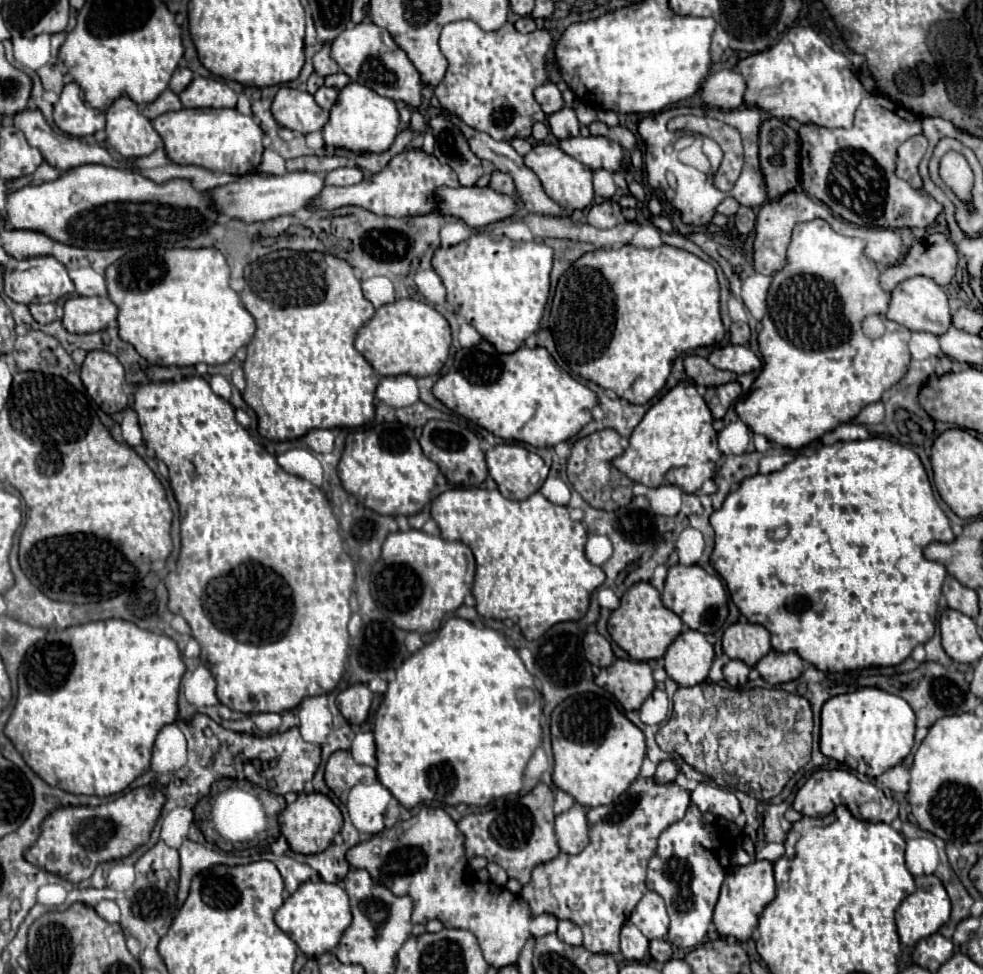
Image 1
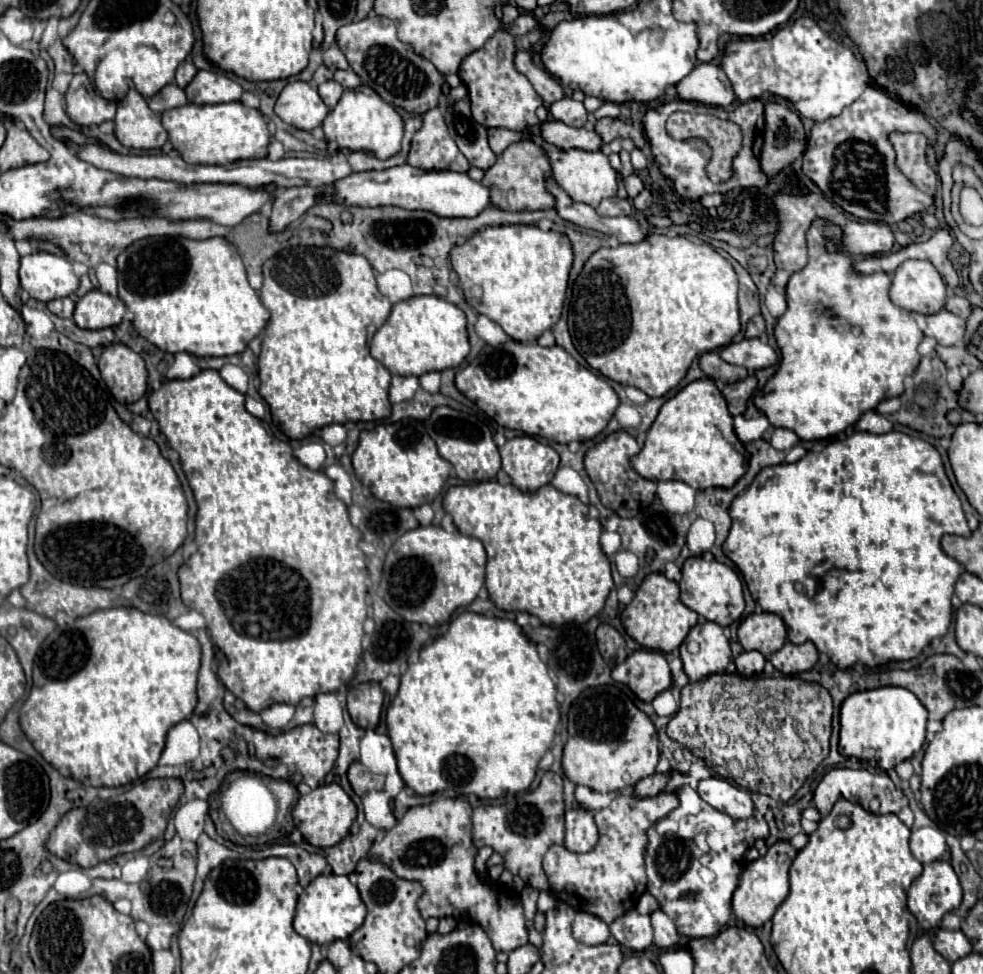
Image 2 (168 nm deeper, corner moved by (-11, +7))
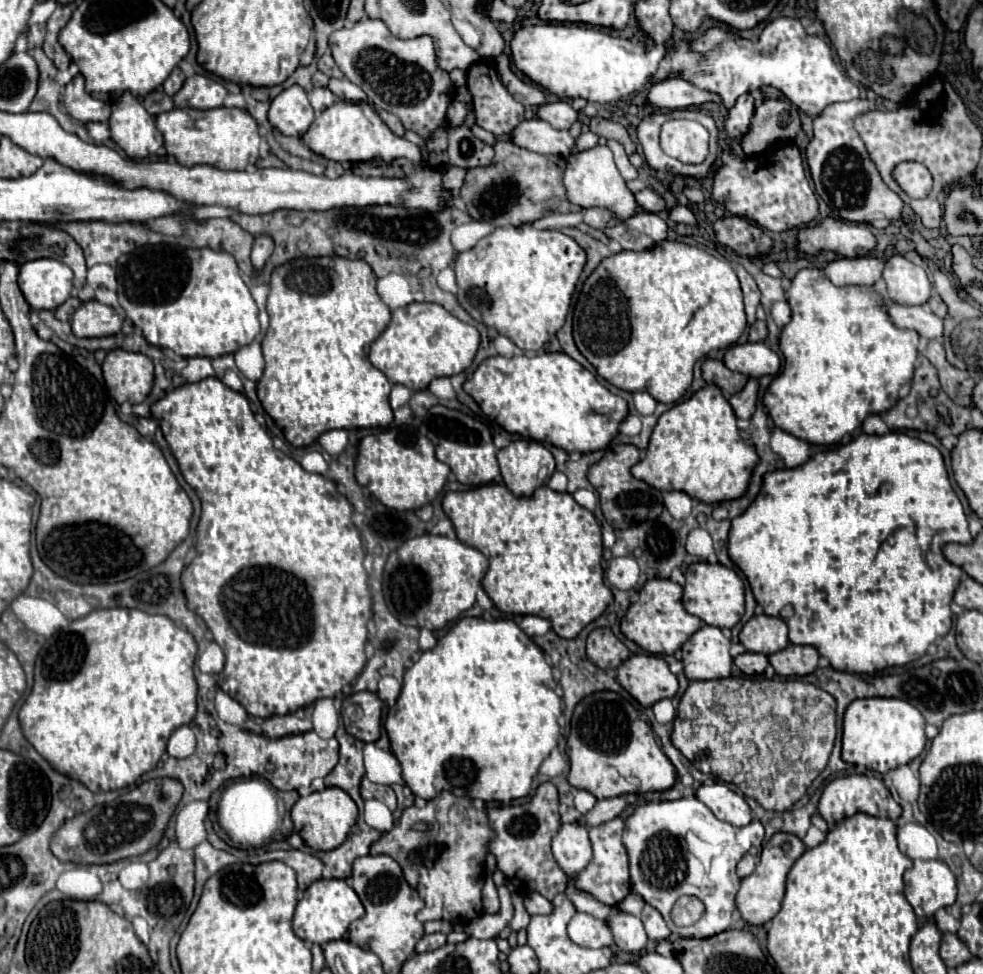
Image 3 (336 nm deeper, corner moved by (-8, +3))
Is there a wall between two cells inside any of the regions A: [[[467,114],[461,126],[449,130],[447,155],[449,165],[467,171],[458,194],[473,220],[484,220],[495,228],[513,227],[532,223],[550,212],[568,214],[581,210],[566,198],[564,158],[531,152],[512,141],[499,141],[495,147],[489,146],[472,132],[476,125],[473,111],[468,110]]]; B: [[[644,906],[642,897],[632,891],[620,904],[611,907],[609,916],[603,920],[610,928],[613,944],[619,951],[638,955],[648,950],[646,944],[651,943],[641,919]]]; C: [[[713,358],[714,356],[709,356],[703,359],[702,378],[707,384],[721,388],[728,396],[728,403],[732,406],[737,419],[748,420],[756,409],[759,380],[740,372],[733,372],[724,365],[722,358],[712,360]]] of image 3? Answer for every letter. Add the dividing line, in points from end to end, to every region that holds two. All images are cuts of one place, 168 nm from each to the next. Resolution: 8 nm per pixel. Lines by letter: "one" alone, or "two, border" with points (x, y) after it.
A: two, border (495, 147), (493, 158), (489, 164), (472, 167), (467, 171)
B: two, border (614, 908), (627, 913), (640, 917)
C: two, border (748, 377), (738, 391), (728, 396)

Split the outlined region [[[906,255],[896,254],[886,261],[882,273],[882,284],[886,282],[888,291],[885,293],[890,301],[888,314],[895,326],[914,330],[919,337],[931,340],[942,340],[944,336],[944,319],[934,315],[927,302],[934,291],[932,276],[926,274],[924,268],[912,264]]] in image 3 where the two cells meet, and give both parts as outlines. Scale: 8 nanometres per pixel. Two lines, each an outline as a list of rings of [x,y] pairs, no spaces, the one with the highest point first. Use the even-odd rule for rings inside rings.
[[[896,254],[886,261],[882,273],[882,284],[886,282],[888,286],[888,291],[885,290],[885,293],[890,302],[901,304],[901,306],[923,306],[930,300],[934,291],[932,276],[930,272],[926,274],[924,268],[906,260],[907,258],[909,257],[906,255]]]
[[[889,303],[888,314],[895,326],[914,330],[919,337],[942,340],[944,336],[944,319],[934,315],[927,304],[923,306],[901,306]]]

